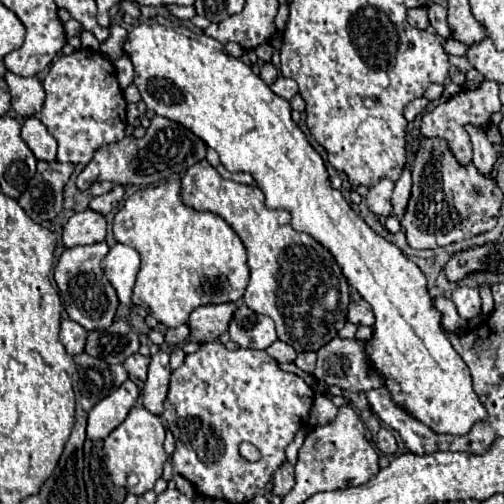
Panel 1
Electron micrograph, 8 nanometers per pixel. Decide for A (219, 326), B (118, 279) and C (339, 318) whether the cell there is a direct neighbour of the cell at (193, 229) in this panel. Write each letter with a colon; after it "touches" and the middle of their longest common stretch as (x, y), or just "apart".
A: touches (210, 303)
B: touches (139, 266)
C: touches (228, 224)

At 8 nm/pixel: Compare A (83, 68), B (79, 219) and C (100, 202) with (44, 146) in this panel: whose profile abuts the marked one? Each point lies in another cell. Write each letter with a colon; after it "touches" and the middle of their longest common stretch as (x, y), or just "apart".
A: touches (50, 134)
B: apart
C: apart

